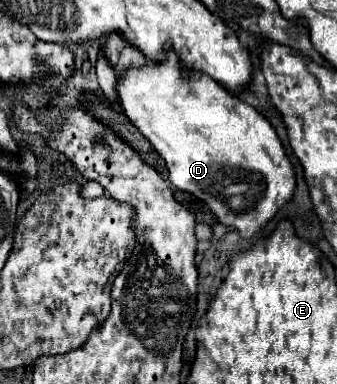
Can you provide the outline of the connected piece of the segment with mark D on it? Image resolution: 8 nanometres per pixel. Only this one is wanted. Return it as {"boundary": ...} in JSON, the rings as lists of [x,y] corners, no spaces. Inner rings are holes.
{"boundary":[[[174,53],[164,63],[150,63],[140,69],[128,69],[118,81],[118,97],[128,119],[152,143],[166,161],[168,177],[174,187],[202,199],[220,219],[234,227],[242,239],[254,237],[296,191],[296,173],[274,127],[248,103],[228,93],[220,83],[182,69]]]}

